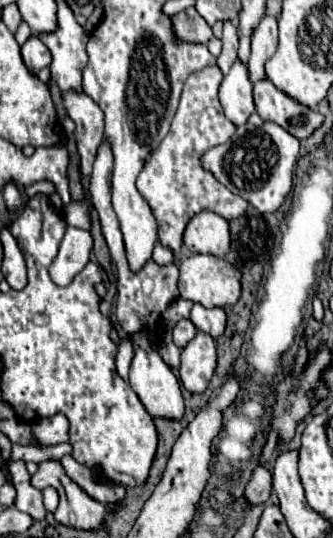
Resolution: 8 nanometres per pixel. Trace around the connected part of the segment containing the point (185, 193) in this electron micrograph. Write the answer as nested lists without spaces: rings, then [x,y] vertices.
[[[216,65],[188,75],[168,135],[150,153],[142,173],[138,175],[138,191],[150,203],[158,221],[158,241],[174,253],[180,253],[184,245],[184,229],[196,213],[208,209],[230,221],[242,215],[248,207],[248,201],[230,193],[200,165],[202,151],[216,147],[218,143],[226,143],[226,139],[230,139],[236,131],[236,125],[224,115],[218,101],[218,87],[222,79],[224,75]]]

